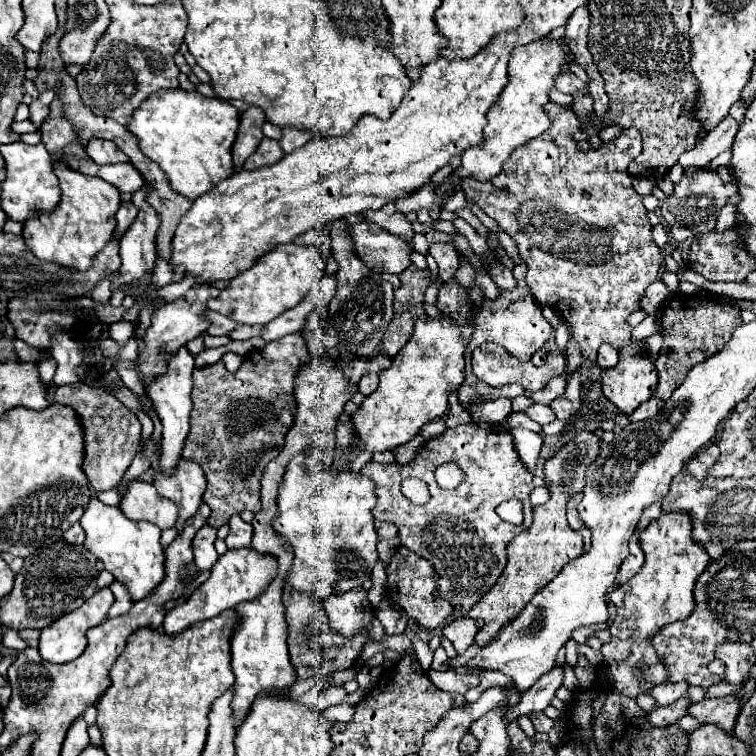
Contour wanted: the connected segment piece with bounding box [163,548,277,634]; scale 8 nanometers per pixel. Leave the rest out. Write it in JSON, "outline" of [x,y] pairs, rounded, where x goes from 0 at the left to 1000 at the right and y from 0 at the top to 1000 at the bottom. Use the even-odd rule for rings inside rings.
{"outline":[[[329,725],[300,728],[295,735],[290,735],[284,749],[279,751],[276,765],[239,802],[231,802],[218,812],[218,820],[216,820],[218,836],[234,839],[258,823],[282,817],[284,812],[295,807],[311,804],[316,796],[340,791],[351,780],[353,770],[364,765],[364,759],[366,759],[366,741],[358,733],[343,733],[335,725],[332,728]]]}

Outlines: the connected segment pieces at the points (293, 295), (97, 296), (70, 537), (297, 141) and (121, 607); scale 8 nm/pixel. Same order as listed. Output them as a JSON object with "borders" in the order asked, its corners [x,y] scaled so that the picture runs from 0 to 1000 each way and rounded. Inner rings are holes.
{"borders":[[[[388,320],[380,323],[380,325],[366,325],[358,336],[351,336],[337,352],[332,352],[329,357],[321,357],[319,362],[313,362],[313,365],[300,376],[300,381],[292,384],[292,389],[290,389],[287,394],[274,397],[274,407],[276,407],[276,410],[284,410],[284,413],[290,413],[290,415],[295,415],[295,418],[300,418],[300,421],[306,421],[306,423],[313,426],[313,429],[329,429],[329,431],[345,429],[345,431],[348,431],[348,429],[358,426],[361,421],[366,421],[369,415],[374,415],[377,410],[393,405],[406,389],[417,389],[423,384],[422,389],[425,393],[431,396],[431,398],[438,398],[446,381],[444,361],[439,361],[443,362],[443,381],[440,381],[440,386],[435,386],[435,378],[430,378],[430,373],[427,373],[426,368],[430,361],[430,354],[431,351],[422,332],[417,331],[414,325],[393,325],[393,323],[388,323]]],[[[144,366],[136,368],[136,370],[126,378],[120,389],[120,394],[132,403],[142,403],[148,392],[146,370],[143,368]]],[[[104,690],[97,693],[97,696],[86,704],[86,717],[91,717],[91,720],[110,720],[110,714],[112,714],[112,704],[110,704],[110,698],[104,696]]],[[[374,172],[374,180],[369,185],[369,193],[377,204],[388,201],[390,196],[406,190],[406,185],[411,185],[411,177],[401,177],[401,172]]],[[[149,770],[144,778],[147,778],[149,788],[152,788],[152,799],[144,804],[142,817],[155,817],[160,812],[168,812],[171,804],[173,804],[173,799],[176,799],[173,796],[173,788],[168,786],[168,778],[165,775],[157,775],[157,770]]]]}

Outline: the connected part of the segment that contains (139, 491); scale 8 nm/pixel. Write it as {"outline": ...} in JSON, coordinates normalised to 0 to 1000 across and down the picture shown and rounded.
{"outline":[[[176,635],[171,640],[171,648],[163,656],[157,672],[176,690],[192,688],[210,696],[213,701],[229,698],[234,688],[234,677],[237,677],[226,661],[213,659],[208,653],[202,640],[192,640],[184,635]]]}

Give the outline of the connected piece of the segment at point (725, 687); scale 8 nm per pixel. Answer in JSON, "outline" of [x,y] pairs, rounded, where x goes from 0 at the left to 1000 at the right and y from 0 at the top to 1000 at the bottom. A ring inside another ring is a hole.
{"outline":[[[954,899],[951,905],[946,905],[946,907],[940,907],[940,910],[935,911],[934,922],[943,923],[943,921],[962,921],[962,918],[972,918],[972,915],[978,915],[978,913],[980,913],[978,907],[970,907],[970,905]]]}

